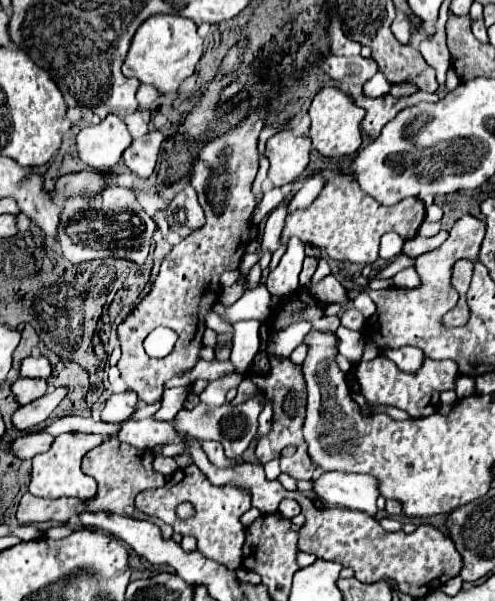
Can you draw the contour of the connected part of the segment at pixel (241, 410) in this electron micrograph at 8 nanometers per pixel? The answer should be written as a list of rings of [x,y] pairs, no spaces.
[[[257,395],[257,397],[251,397],[249,401],[245,401],[245,403],[241,403],[241,405],[235,405],[235,407],[231,407],[229,403],[225,403],[225,405],[221,405],[221,407],[215,407],[213,413],[211,413],[211,407],[209,407],[209,405],[199,403],[193,411],[181,409],[181,411],[173,417],[171,425],[173,425],[179,433],[189,433],[189,435],[193,435],[193,437],[197,437],[197,439],[215,439],[215,441],[219,441],[219,443],[225,447],[225,455],[227,455],[227,457],[239,457],[239,455],[243,455],[243,451],[245,451],[245,449],[249,447],[249,443],[253,441],[253,435],[255,435],[255,431],[257,431],[257,417],[259,417],[263,405],[265,405],[265,401],[263,401],[263,397],[259,397],[259,395]]]

